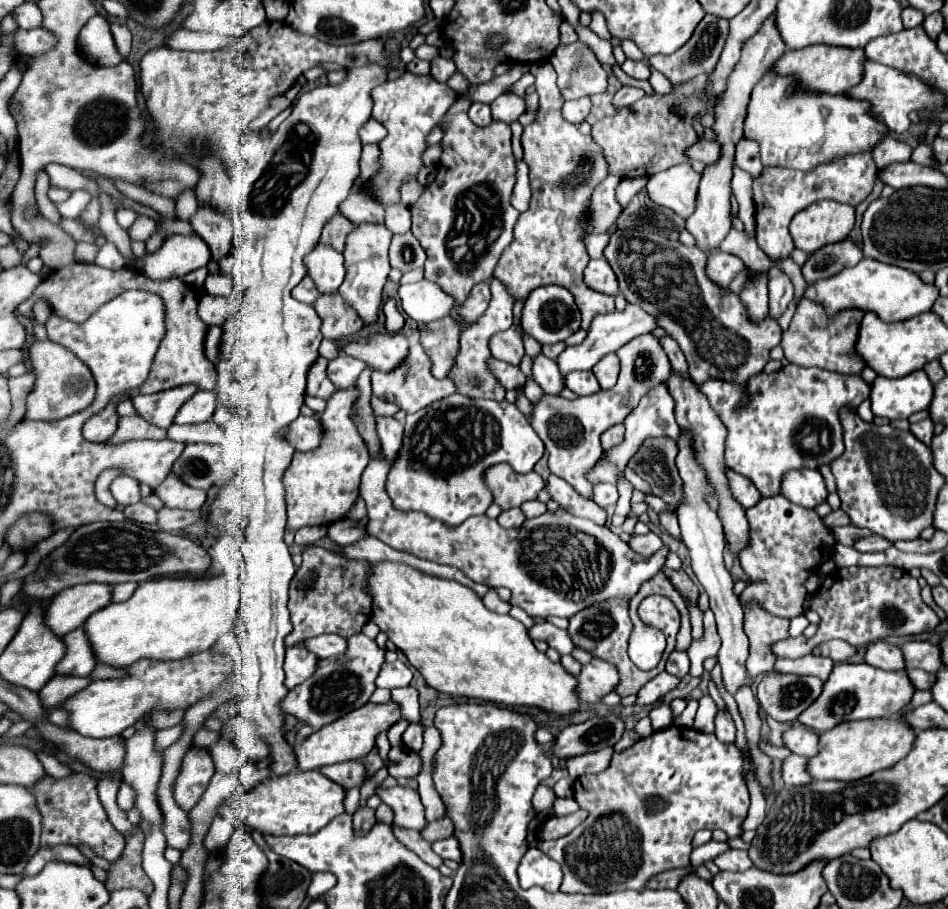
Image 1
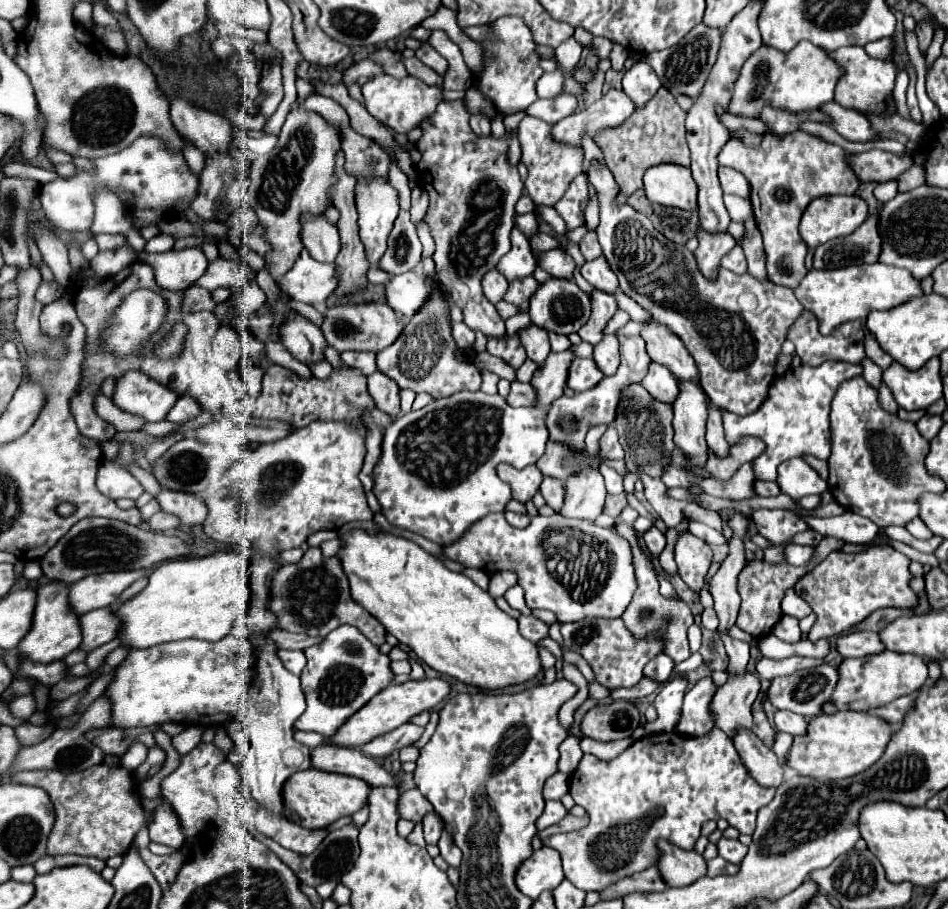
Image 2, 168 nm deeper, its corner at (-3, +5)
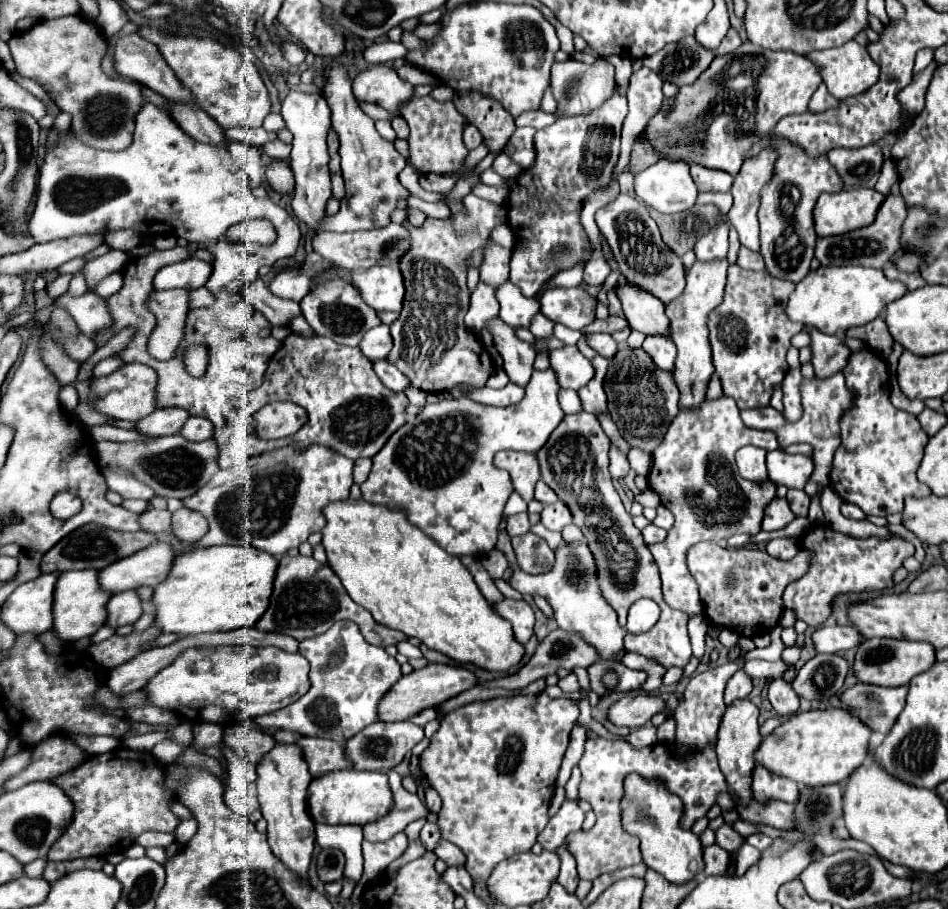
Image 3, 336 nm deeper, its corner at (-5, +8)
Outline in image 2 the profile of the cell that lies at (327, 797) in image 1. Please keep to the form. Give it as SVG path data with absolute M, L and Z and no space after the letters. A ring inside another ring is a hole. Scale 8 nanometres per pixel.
M316 768L302 770L294 774L286 786L284 786L284 802L286 802L286 818L290 822L296 822L308 830L318 830L326 828L332 822L336 822L342 816L352 816L360 808L366 806L368 794L370 794L370 784L364 780L358 780L354 776L344 776L344 774L332 774L332 772L322 772Z

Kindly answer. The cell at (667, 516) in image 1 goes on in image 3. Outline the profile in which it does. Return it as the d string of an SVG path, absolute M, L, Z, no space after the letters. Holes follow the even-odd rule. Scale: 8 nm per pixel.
M696 543L694 547L688 549L688 561L686 563L688 563L690 575L698 583L700 599L704 603L708 623L714 623L714 625L720 625L720 627L724 625L724 627L736 631L742 637L756 637L756 635L770 633L778 625L780 615L784 611L782 593L784 593L786 585L790 585L792 581L800 579L810 569L812 557L814 557L812 551L802 549L794 559L782 561L782 559L774 559L766 551L758 551L758 549L746 549L746 547L742 547L742 549L734 551L734 549L724 549L718 543ZM728 577L732 577L736 581L734 587L726 585Z

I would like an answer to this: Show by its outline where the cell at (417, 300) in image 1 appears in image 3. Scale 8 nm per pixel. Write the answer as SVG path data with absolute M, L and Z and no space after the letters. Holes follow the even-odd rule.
M370 267L366 271L350 271L352 285L360 289L364 301L376 311L402 311L404 277L398 267Z

